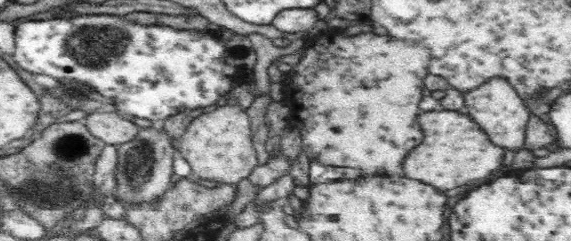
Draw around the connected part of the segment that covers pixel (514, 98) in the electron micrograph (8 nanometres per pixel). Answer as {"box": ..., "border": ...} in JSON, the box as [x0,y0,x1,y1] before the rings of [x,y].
{"box":[464,78,532,150],"border":[[[492,78],[486,84],[466,91],[464,98],[470,118],[476,120],[476,124],[482,124],[486,132],[490,132],[490,140],[494,140],[494,144],[510,150],[524,148],[524,132],[532,114],[526,110],[527,106],[522,98],[504,78]]]}

